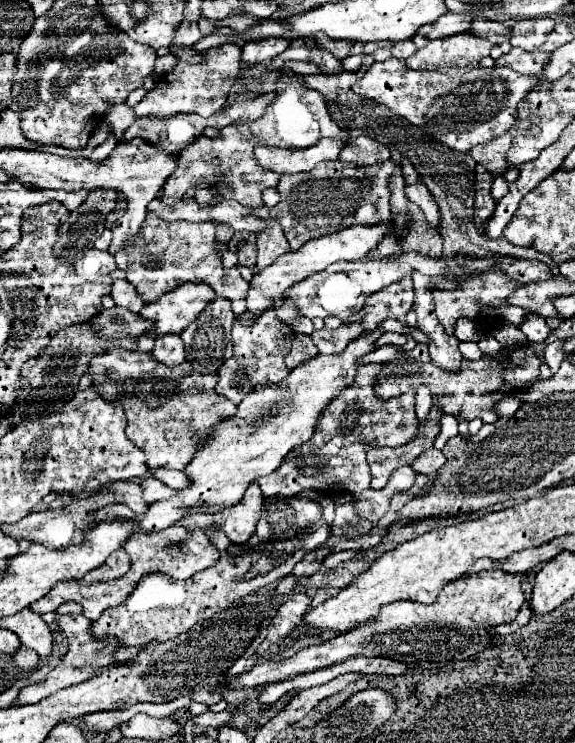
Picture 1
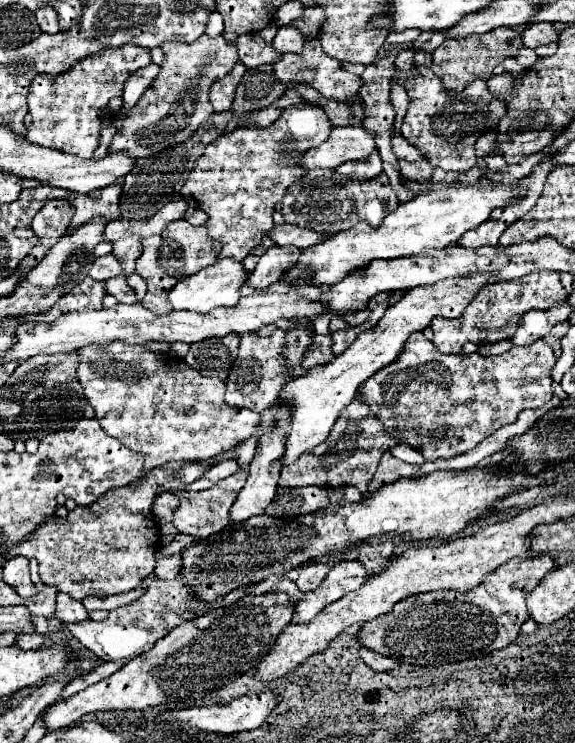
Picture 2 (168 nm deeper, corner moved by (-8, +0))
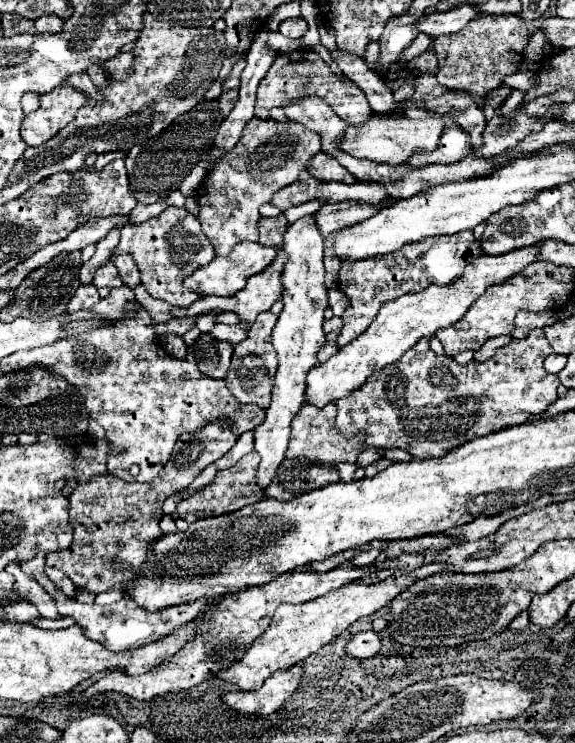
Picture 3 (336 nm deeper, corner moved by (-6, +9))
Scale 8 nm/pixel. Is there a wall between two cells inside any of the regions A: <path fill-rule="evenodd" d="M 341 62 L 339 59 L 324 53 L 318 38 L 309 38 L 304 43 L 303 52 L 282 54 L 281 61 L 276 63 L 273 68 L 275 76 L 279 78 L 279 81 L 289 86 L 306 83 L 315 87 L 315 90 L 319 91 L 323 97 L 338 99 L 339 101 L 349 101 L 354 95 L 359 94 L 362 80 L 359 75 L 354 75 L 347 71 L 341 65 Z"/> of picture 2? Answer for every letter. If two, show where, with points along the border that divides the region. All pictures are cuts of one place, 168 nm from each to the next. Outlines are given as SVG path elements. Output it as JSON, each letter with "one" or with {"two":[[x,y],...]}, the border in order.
{"A":"one"}

